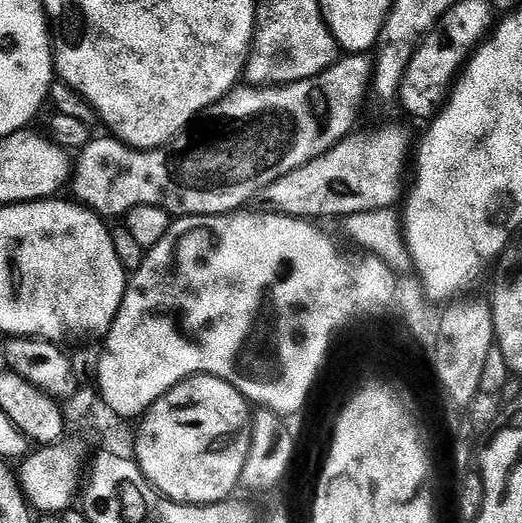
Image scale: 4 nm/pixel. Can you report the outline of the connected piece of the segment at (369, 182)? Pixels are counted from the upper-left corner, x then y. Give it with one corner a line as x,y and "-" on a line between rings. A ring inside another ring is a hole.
394,123
375,131
360,131
347,135
332,150
268,185
264,192
265,206
279,215
311,221
393,208
394,202
404,195
402,178
406,175
406,158
412,155
410,135

